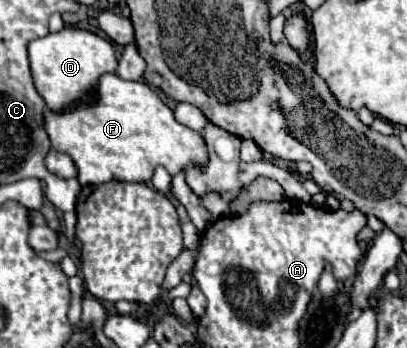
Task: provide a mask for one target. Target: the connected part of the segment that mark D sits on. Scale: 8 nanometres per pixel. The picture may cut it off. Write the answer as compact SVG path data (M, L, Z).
M64 27L58 33L32 41L28 53L36 91L42 95L52 113L62 113L80 101L94 101L98 79L104 73L114 73L118 65L110 41L74 27Z

